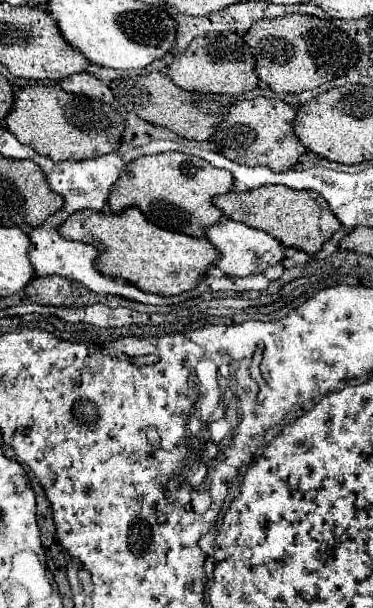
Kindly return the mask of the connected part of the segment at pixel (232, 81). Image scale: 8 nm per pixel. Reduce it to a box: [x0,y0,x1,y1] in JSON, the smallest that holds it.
[167,31,259,97]

